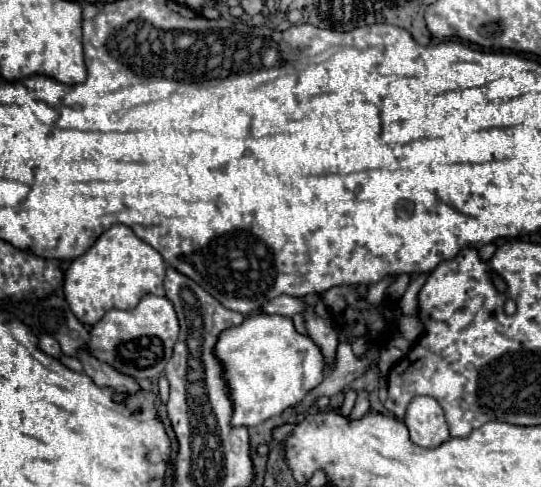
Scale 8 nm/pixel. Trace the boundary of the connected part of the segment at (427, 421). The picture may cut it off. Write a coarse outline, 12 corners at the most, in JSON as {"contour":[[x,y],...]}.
{"contour":[[431,396],[413,398],[403,422],[417,446],[451,438]]}

